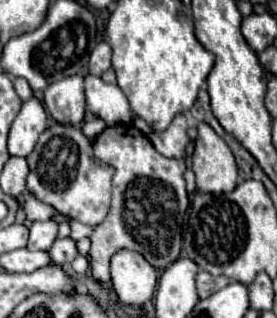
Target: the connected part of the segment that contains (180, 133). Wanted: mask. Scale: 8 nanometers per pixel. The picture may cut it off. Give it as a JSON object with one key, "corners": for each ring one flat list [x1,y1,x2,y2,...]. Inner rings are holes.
{"corners":[[180,113,172,119,170,127,166,131,160,133,152,133,150,141,156,147,158,153,162,153,164,157,176,157,182,159,184,157,184,147,188,145,188,135,186,135,188,123,186,123,186,115]]}

